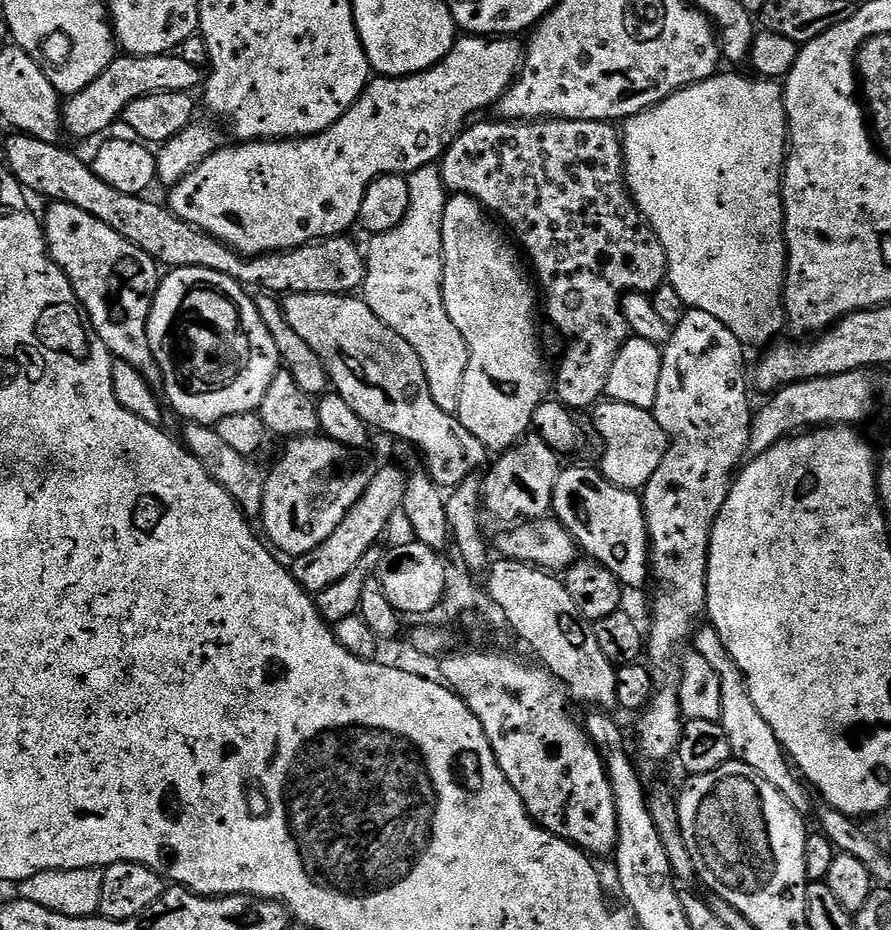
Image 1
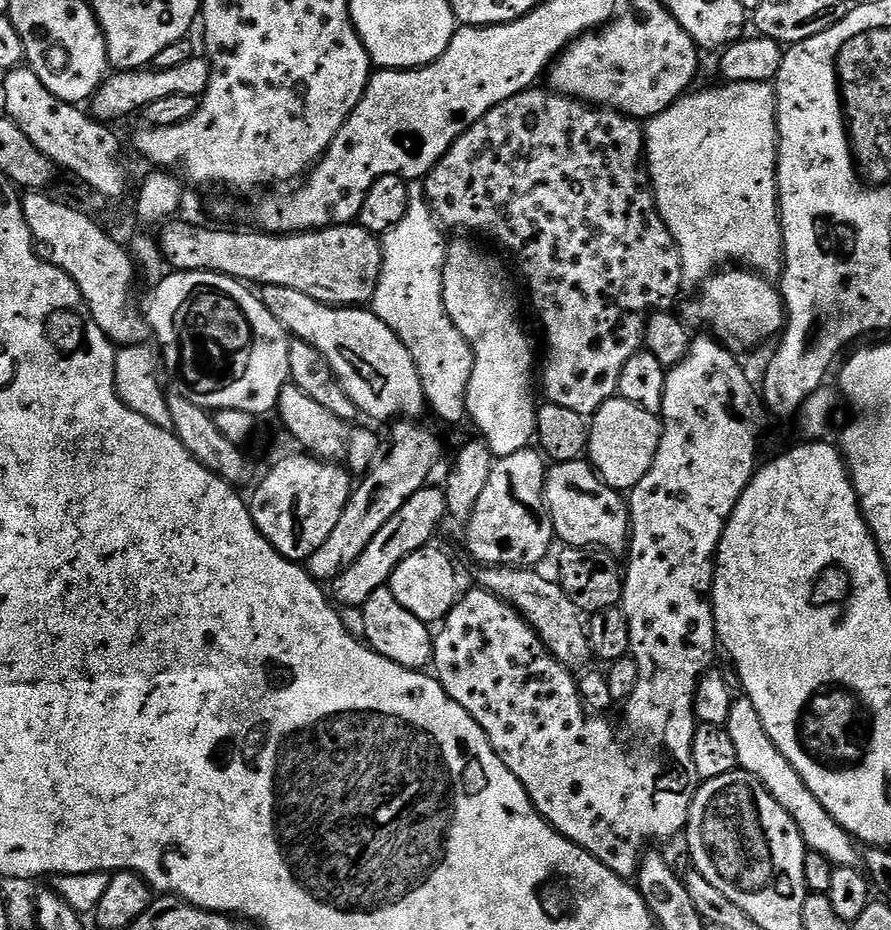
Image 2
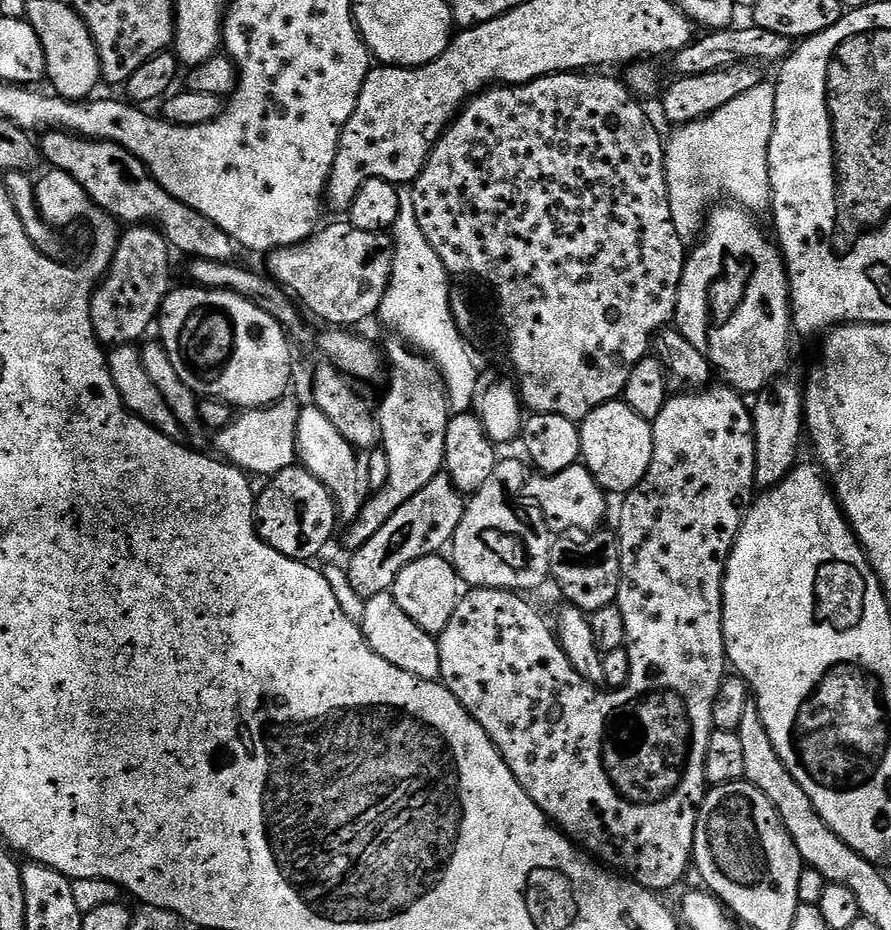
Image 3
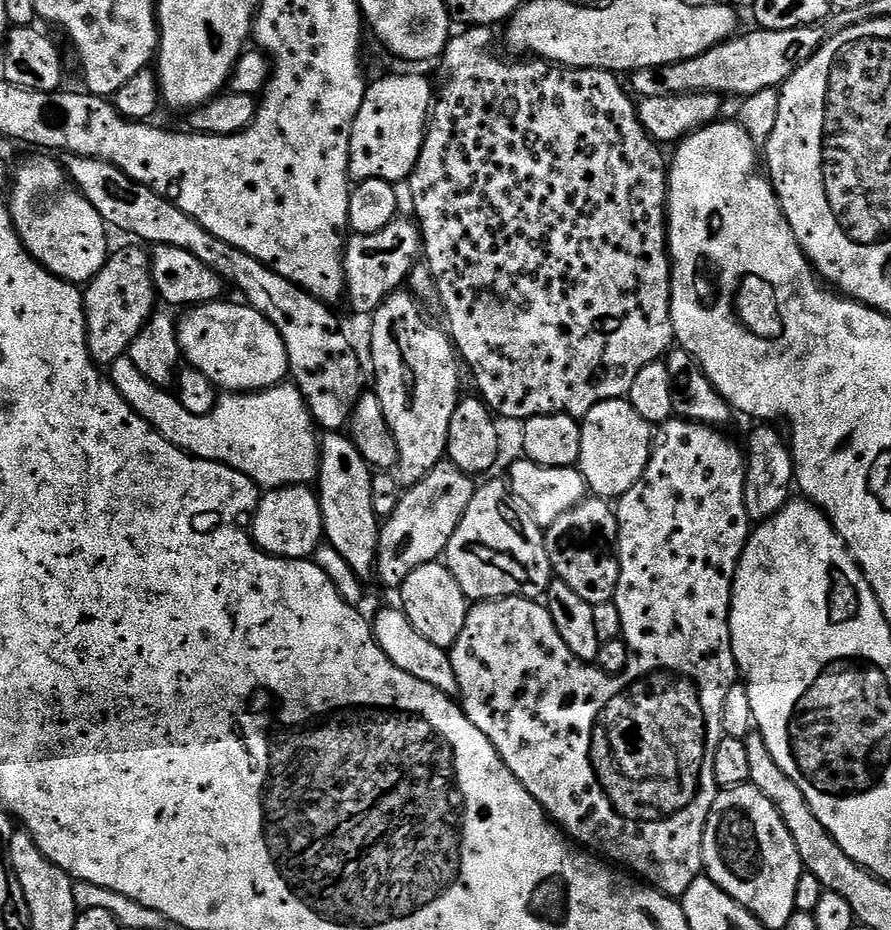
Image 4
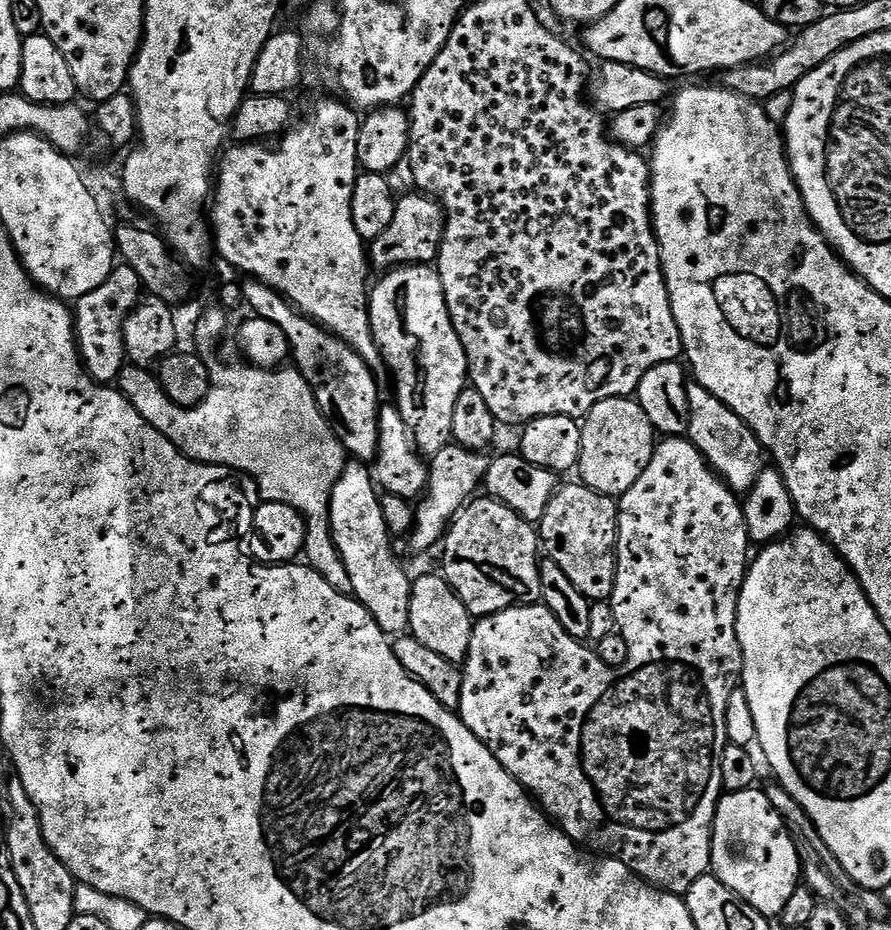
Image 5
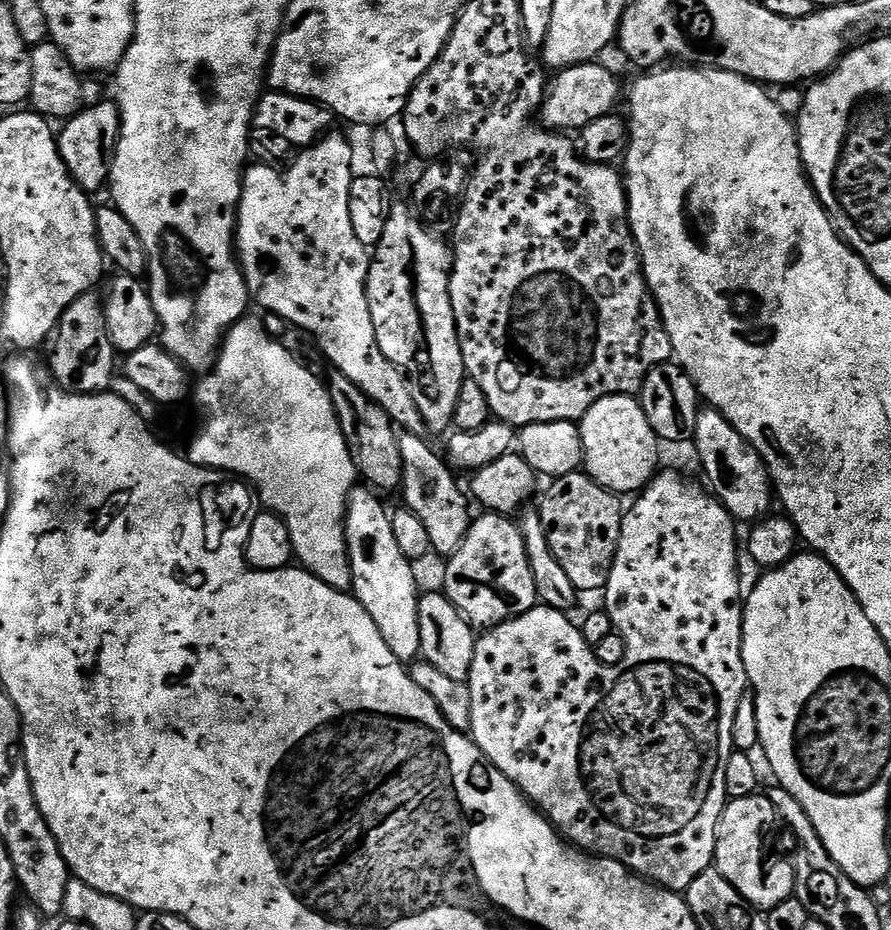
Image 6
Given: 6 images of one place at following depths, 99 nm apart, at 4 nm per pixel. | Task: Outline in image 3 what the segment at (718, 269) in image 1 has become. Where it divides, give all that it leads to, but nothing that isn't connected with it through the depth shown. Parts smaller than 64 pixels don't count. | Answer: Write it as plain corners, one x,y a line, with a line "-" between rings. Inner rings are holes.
761,82
758,86
754,86
754,90
746,90
742,98
734,98
734,102
726,102
726,106
714,110
714,114
689,124
679,125
673,131
676,133
672,137
670,135
667,137
664,173
668,179
670,210
676,232
684,241
691,241
691,236
701,231
706,213
717,202
731,202
749,214
767,213
771,209
772,187
768,169
768,151
775,121
776,85
772,82

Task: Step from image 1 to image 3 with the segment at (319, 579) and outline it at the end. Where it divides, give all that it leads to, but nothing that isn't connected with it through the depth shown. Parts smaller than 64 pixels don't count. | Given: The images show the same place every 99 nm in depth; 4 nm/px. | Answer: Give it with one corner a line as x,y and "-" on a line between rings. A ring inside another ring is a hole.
391,338
392,340
388,340
385,344
382,344
382,356
386,361
386,368
388,364
389,372
388,372
388,393
384,396
384,401
381,402
380,408
378,407
378,440
382,445
384,444
384,452
388,455
388,481
385,482
384,485
381,486
380,489
377,490
376,493
369,495
367,499
365,499
364,505
362,506
362,510
358,514
356,520
351,521
347,525
348,528
348,544
349,549
355,550
361,548
365,542
367,542
370,538
374,538
374,534
378,534
378,530
382,527
387,520
392,517
394,513
401,506
403,506
406,502
410,502
410,498
414,498
414,494
418,494
422,491
422,489
429,484
433,478
438,475
441,475
443,466
444,466
444,451
446,450
446,426
448,425
448,421
450,419
450,409
448,406
448,395
446,394
446,390
444,389
444,379
440,377
440,372
436,369
436,365
432,363
431,360
428,359
427,356
413,350
405,341
399,338

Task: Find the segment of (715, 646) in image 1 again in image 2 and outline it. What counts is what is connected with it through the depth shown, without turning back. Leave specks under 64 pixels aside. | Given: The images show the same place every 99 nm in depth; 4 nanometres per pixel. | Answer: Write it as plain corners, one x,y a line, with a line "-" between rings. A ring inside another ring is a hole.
740,694
733,699
726,727
730,734
730,742
734,742
734,751
738,754
739,771
749,772
771,794
774,802
778,802
778,806
782,806
782,810
786,810
786,814
790,814
790,818
794,818
804,839
805,849
822,854
822,858
829,860
833,866
851,868
859,865
862,856
858,851
857,841
826,811
822,802
818,802
818,798
814,798
814,794
810,794
810,790
802,782
798,770
794,770
794,766
790,766
790,762
782,754
782,750
778,750
778,746
774,746
774,738
770,738
770,734
766,734
766,726
762,726
762,718
758,718
758,710
754,710
748,696

